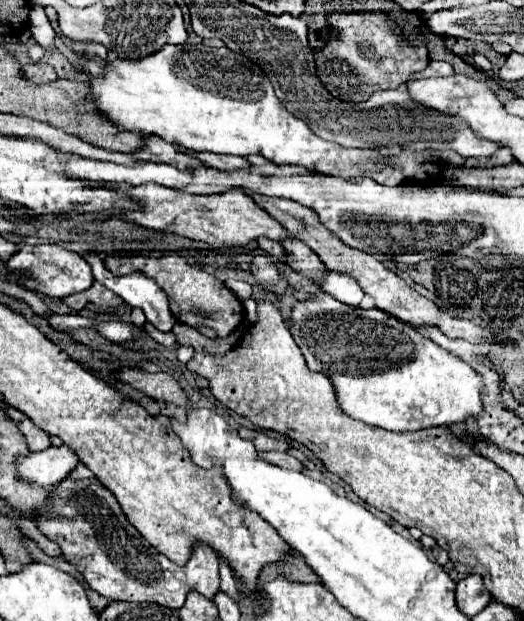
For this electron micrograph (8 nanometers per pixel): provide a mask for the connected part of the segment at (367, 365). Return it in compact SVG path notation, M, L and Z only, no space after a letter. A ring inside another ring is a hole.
M317 290L317 294L297 302L291 308L289 332L301 348L309 370L321 372L331 380L339 408L347 416L361 420L369 426L405 432L441 424L451 426L455 422L463 422L467 416L483 412L481 376L469 364L443 350L433 340L421 336L417 328L407 326L397 318L391 318L379 308L363 310L347 306L335 300L331 294Z

